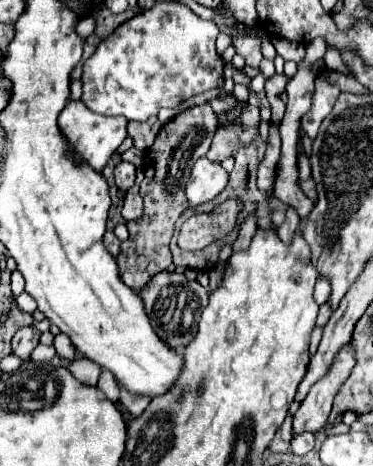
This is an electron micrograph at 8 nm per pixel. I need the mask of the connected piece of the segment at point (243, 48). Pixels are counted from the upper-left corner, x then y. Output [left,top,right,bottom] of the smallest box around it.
[233,35,261,69]

